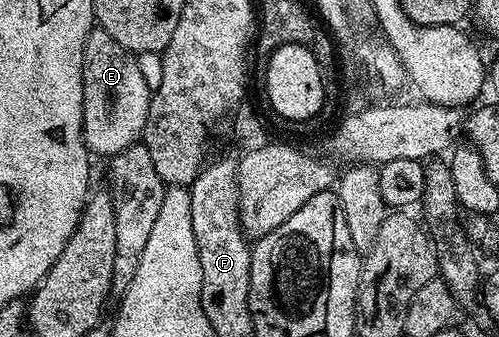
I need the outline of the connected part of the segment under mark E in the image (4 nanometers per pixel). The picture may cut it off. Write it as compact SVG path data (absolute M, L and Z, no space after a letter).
M100 28L91 30L86 47L84 48L84 120L82 121L82 135L86 141L86 148L91 155L111 154L117 156L125 150L131 149L141 139L142 130L146 127L146 117L150 107L151 83L146 83L142 70L138 67L139 59L130 51L125 50L108 32Z

